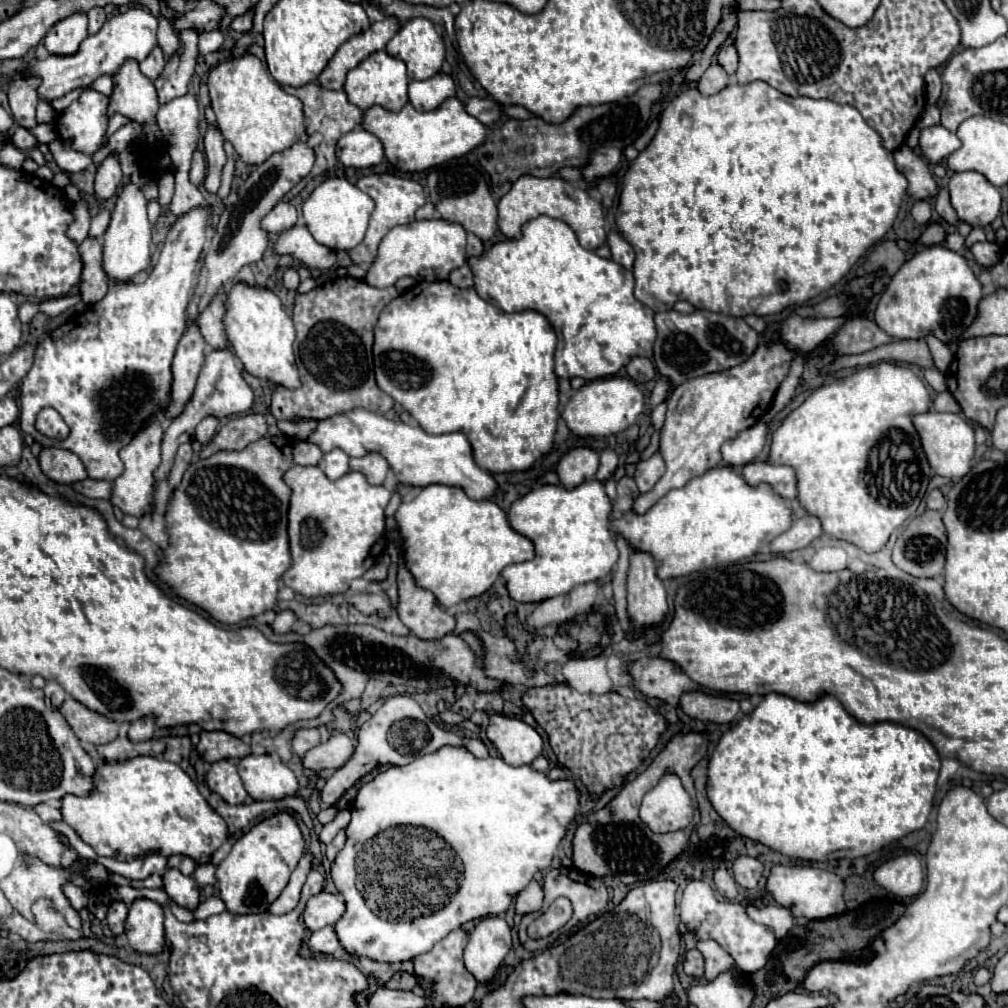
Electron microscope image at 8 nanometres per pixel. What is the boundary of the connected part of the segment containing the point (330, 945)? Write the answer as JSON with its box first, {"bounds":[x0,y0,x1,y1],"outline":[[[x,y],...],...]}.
{"bounds":[308,925,340,955],"outline":[[[328,925],[328,927],[322,927],[318,931],[312,933],[312,937],[308,939],[308,947],[316,953],[328,953],[332,955],[340,943],[338,943],[338,935],[334,931],[334,925]]]}

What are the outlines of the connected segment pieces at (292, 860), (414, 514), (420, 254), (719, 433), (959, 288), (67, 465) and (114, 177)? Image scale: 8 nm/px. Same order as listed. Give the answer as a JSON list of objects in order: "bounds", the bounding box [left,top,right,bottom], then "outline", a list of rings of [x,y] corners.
[{"bounds":[218,811,304,913],"outline":[[[280,811],[260,823],[256,823],[246,835],[242,835],[218,865],[218,889],[220,899],[226,903],[230,913],[262,913],[266,907],[278,899],[278,895],[288,885],[290,873],[296,869],[304,853],[304,837],[298,819],[290,811]]]},{"bounds":[394,483,534,607],"outline":[[[440,483],[428,485],[412,501],[404,501],[394,517],[400,527],[402,551],[408,569],[412,571],[420,587],[436,595],[442,607],[450,607],[458,601],[486,593],[506,565],[530,561],[534,557],[534,543],[510,527],[508,515],[500,505],[496,505],[494,501],[472,501],[470,497],[466,497],[462,487],[450,487]]]},{"bounds":[366,219,466,287],"outline":[[[444,219],[412,221],[406,225],[396,225],[386,233],[380,243],[378,257],[368,269],[366,283],[374,287],[390,287],[402,277],[412,277],[418,281],[442,281],[448,279],[452,269],[466,263],[466,229],[458,223]]]},{"bounds":[632,343,794,515],"outline":[[[774,343],[772,347],[758,345],[754,355],[742,365],[678,385],[668,399],[666,421],[660,429],[660,453],[666,461],[666,473],[648,493],[642,493],[634,499],[632,511],[644,515],[670,489],[684,487],[692,477],[722,465],[722,443],[734,439],[744,427],[758,423],[768,413],[774,393],[788,373],[792,355],[794,353],[782,343]]]},{"bounds":[874,245,982,345],"outline":[[[934,245],[918,251],[892,277],[876,305],[874,321],[894,339],[918,339],[922,331],[922,335],[932,333],[942,343],[952,345],[962,341],[964,331],[978,317],[980,299],[982,285],[968,261],[944,245]]]},{"bounds":[38,449,88,485],"outline":[[[42,449],[38,461],[42,471],[56,483],[70,485],[88,477],[80,457],[66,449]]]},{"bounds":[94,155,122,199],"outline":[[[110,155],[106,157],[100,165],[98,165],[98,173],[96,173],[96,183],[94,183],[94,189],[96,189],[96,195],[100,199],[110,199],[118,185],[122,183],[122,169],[120,169],[120,161],[116,155]]]}]

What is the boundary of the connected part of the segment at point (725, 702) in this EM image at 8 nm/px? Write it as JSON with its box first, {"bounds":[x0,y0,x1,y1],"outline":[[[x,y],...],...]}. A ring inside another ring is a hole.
{"bounds":[680,693,740,725],"outline":[[[684,693],[680,699],[680,707],[686,715],[700,721],[710,721],[716,725],[728,725],[738,719],[740,705],[728,697],[714,697],[706,693]]]}

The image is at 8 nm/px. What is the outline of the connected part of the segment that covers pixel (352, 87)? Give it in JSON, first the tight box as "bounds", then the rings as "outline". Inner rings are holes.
{"bounds":[344,51,410,111],"outline":[[[376,51],[370,57],[366,57],[356,69],[352,69],[348,73],[344,89],[346,89],[348,99],[354,105],[358,105],[362,111],[372,105],[380,105],[390,111],[400,111],[408,103],[408,93],[406,93],[408,83],[410,83],[410,79],[406,75],[404,61],[390,57],[386,51]]]}

